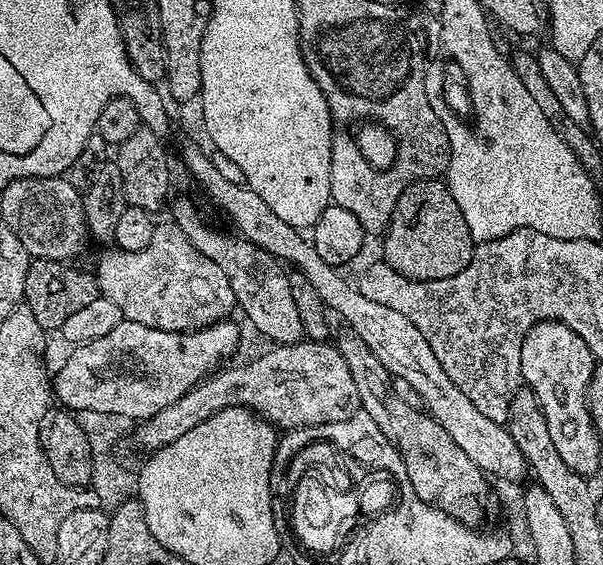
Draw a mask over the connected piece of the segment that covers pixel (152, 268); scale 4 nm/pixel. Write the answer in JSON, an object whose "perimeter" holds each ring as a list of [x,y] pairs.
{"perimeter":[[[176,223],[169,225],[154,224],[151,243],[143,247],[143,251],[123,251],[116,247],[106,248],[105,254],[97,261],[95,276],[100,296],[111,299],[115,307],[119,307],[122,318],[135,323],[143,323],[143,327],[155,327],[159,331],[171,331],[172,333],[188,333],[185,325],[193,325],[196,329],[204,325],[214,325],[213,317],[220,321],[226,320],[225,309],[233,313],[229,307],[229,301],[235,305],[235,295],[229,297],[231,283],[227,275],[223,275],[223,267],[219,263],[211,263],[207,255],[203,255],[189,242],[187,235]]]}

